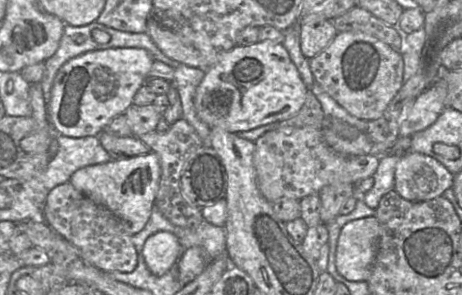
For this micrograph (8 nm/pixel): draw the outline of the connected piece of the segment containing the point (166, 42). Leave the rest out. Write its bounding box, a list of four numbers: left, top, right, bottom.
[147,16,204,68]

